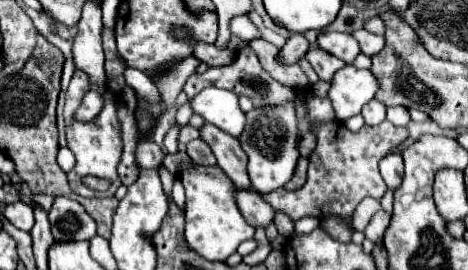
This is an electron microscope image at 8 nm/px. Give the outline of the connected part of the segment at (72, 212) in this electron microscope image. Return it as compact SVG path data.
M56 198L48 216L56 242L90 240L96 236L94 220L86 216L86 210L70 198Z

